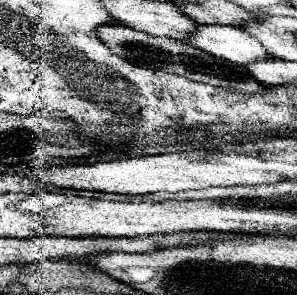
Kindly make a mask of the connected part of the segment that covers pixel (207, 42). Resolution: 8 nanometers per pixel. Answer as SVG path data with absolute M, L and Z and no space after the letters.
M199 25L197 31L189 35L189 43L215 57L227 59L239 67L245 67L255 61L275 59L265 51L265 47L255 37L237 27Z

